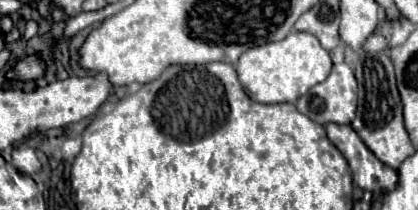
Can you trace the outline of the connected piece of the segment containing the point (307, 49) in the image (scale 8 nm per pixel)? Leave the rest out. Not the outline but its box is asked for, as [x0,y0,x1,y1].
[237,24,331,103]

